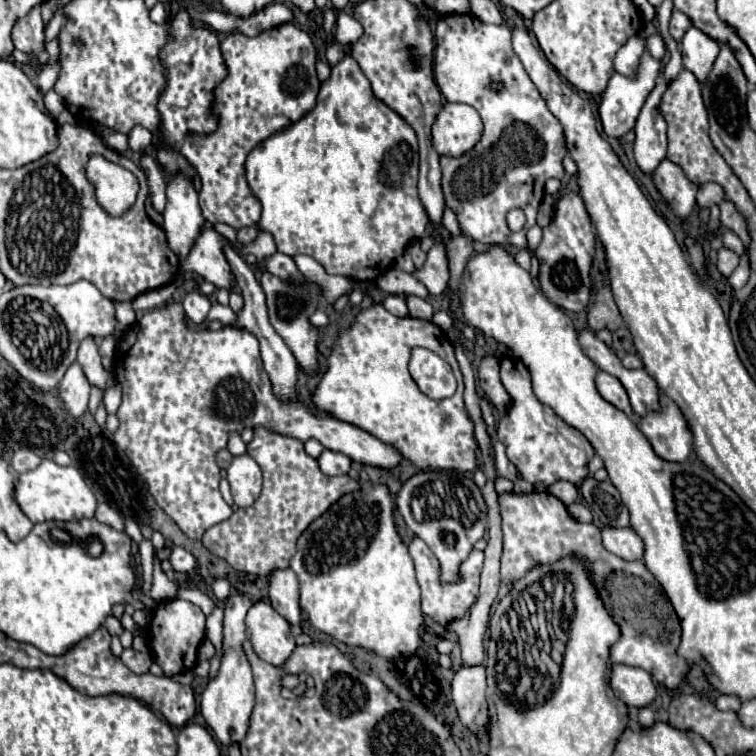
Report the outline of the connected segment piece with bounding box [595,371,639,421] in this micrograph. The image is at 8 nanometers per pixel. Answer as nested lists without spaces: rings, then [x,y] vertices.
[[[599,371],[595,383],[597,383],[597,389],[599,389],[599,393],[601,393],[601,397],[603,397],[605,401],[609,401],[611,405],[615,405],[615,407],[619,407],[621,411],[625,411],[633,421],[639,421],[639,417],[633,415],[631,405],[629,405],[627,391],[625,391],[625,387],[621,385],[621,381],[619,381],[617,377],[613,377],[613,375],[605,373],[605,371]]]

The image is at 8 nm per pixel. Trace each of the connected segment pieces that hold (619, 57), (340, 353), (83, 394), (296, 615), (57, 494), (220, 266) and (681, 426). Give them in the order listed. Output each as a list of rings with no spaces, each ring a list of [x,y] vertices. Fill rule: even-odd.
[[[635,35],[633,39],[629,39],[615,55],[613,67],[617,73],[627,75],[631,79],[637,77],[639,73],[639,63],[641,63],[641,55],[645,53],[645,37],[643,35]]]
[[[381,303],[361,309],[355,323],[349,329],[339,331],[339,341],[329,355],[327,371],[313,393],[313,403],[335,419],[357,425],[379,441],[395,447],[401,457],[411,461],[417,469],[459,472],[477,469],[475,423],[463,403],[463,375],[447,333],[431,321],[395,317]],[[415,347],[425,347],[451,365],[459,383],[453,397],[435,401],[417,387],[407,369],[411,349]]]
[[[73,363],[59,385],[59,397],[65,405],[65,411],[77,421],[87,413],[87,401],[89,401],[89,381],[85,379],[79,363]]]
[[[275,569],[269,575],[269,601],[279,615],[289,619],[291,625],[301,621],[299,581],[291,569]]]
[[[43,459],[41,465],[33,471],[21,473],[15,483],[15,501],[21,511],[33,521],[73,521],[95,515],[95,495],[83,481],[81,473],[75,467],[59,467],[51,459]]]
[[[205,223],[201,235],[197,237],[189,257],[181,263],[183,271],[195,271],[205,281],[211,281],[217,289],[233,289],[233,275],[229,263],[221,247],[225,245],[225,237],[211,229],[211,223]]]
[[[661,393],[661,411],[649,413],[641,421],[641,433],[649,439],[653,451],[673,463],[683,463],[691,453],[691,431],[679,407]]]

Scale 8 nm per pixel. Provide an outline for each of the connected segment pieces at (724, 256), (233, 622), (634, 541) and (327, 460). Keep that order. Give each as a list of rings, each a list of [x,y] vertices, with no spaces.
[[[727,247],[719,249],[717,269],[719,269],[725,277],[729,277],[729,275],[731,275],[731,271],[733,271],[737,265],[739,265],[739,255],[737,255],[735,251],[731,251],[731,249],[727,249]]]
[[[231,595],[225,599],[225,639],[223,639],[223,661],[219,675],[209,681],[207,689],[201,695],[201,713],[205,717],[205,723],[213,731],[215,739],[229,747],[233,743],[241,743],[249,731],[249,717],[255,707],[255,687],[253,687],[253,675],[247,657],[241,651],[241,643],[245,641],[245,615],[251,607],[251,599],[247,595]]]
[[[603,527],[601,539],[603,539],[603,547],[607,551],[621,555],[623,559],[641,559],[643,557],[643,541],[631,527],[627,527],[627,529]]]
[[[325,449],[317,461],[319,461],[319,467],[325,475],[347,475],[347,471],[351,467],[351,459],[347,455],[335,453],[329,449]]]

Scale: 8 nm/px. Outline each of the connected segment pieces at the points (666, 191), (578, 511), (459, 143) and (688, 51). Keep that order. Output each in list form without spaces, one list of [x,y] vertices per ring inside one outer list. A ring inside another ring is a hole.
[[[663,159],[653,173],[653,185],[667,201],[671,213],[675,213],[677,217],[687,219],[695,211],[695,195],[699,187],[687,179],[681,165]]]
[[[573,503],[567,507],[569,513],[577,519],[577,521],[583,521],[583,523],[589,523],[591,521],[591,511],[589,507],[583,505],[583,503]]]
[[[445,103],[431,127],[433,145],[439,155],[457,157],[469,151],[481,137],[479,113],[463,103]]]
[[[691,25],[685,31],[683,41],[679,43],[679,49],[683,57],[683,67],[691,71],[699,81],[705,81],[709,67],[713,67],[715,63],[719,43],[711,39],[707,33],[703,33],[701,29],[697,29],[695,25]]]

